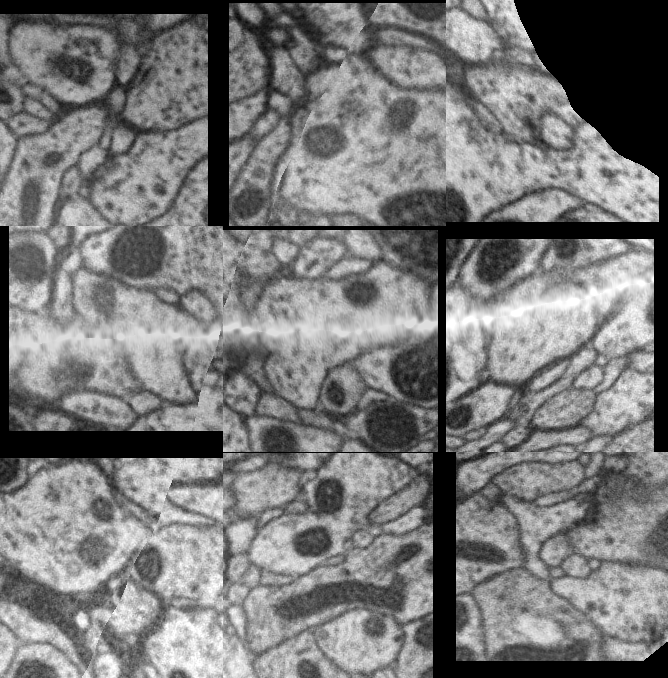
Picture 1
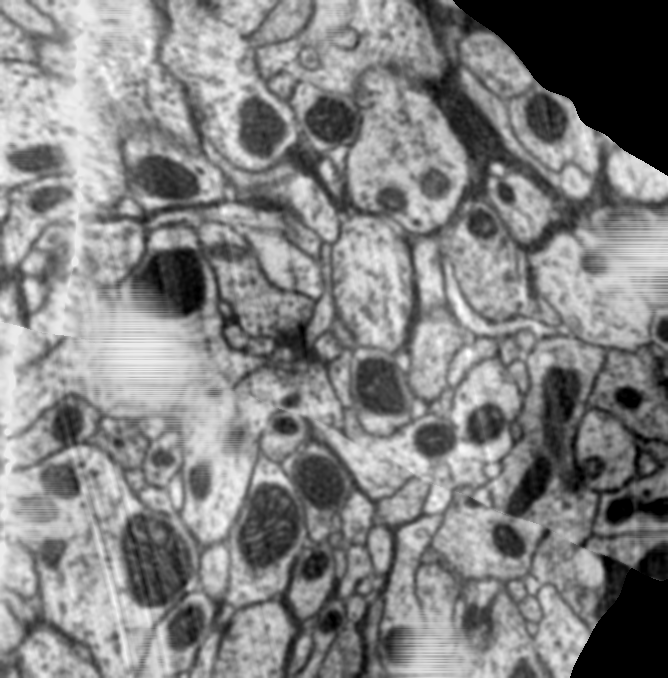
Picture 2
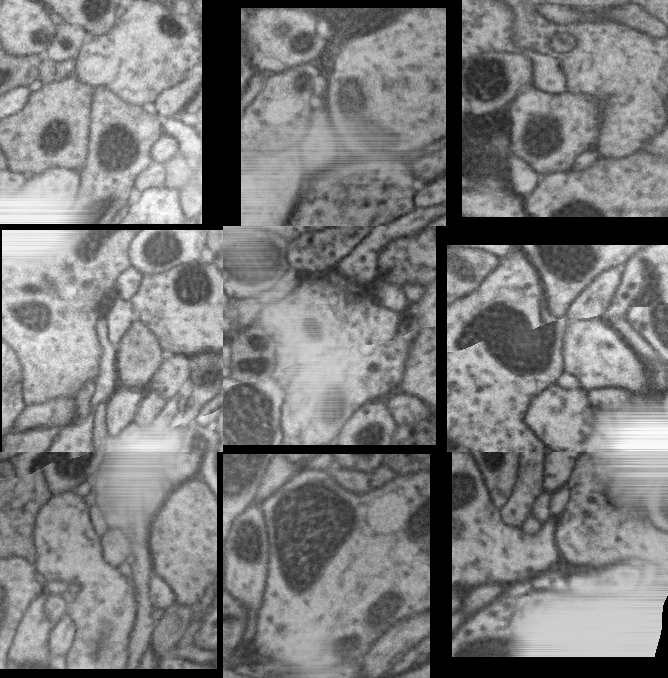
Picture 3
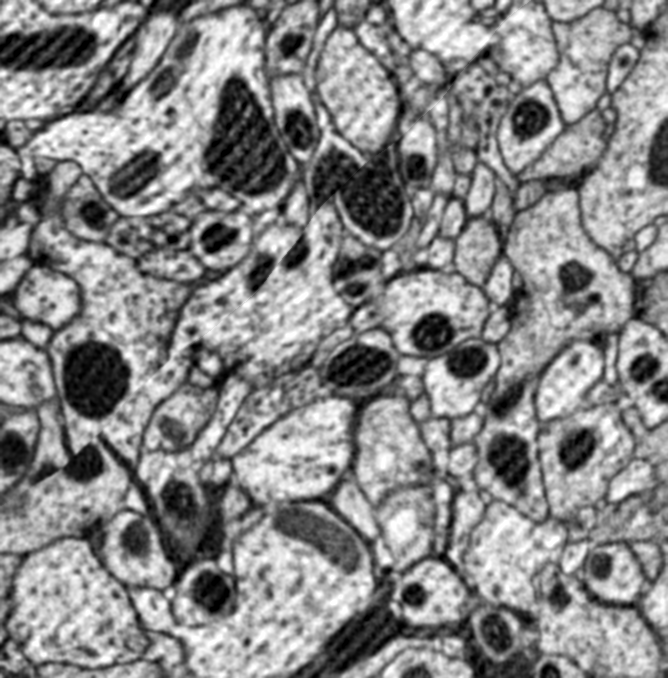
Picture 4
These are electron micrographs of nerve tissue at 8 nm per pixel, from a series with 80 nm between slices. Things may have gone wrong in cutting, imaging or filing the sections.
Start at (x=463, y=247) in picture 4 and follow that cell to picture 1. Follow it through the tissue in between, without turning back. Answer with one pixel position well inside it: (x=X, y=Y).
(x=411, y=497)

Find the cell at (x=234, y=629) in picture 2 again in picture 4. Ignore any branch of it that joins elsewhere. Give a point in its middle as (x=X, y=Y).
(x=358, y=90)

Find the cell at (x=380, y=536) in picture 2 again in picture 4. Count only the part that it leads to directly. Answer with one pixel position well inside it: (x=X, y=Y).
(x=478, y=202)

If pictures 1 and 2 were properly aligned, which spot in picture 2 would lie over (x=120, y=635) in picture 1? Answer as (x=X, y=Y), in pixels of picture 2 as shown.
(x=546, y=201)

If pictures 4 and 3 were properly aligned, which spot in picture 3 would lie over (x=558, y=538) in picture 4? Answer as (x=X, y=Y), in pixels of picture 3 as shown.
(x=86, y=64)

